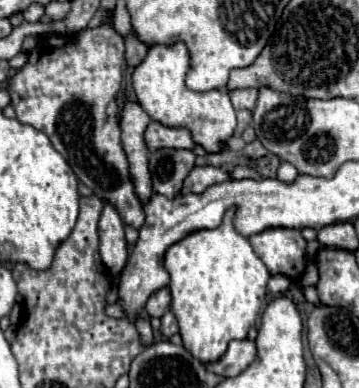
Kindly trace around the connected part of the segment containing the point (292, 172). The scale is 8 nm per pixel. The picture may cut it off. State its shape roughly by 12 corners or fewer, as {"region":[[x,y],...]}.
{"region":[[280,161],[278,179],[280,181],[294,181],[298,171]]}

